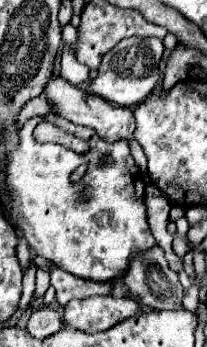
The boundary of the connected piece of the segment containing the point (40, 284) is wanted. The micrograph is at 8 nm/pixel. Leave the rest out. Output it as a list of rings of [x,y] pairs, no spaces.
[[[37,270],[37,280],[35,280],[35,292],[33,292],[33,300],[41,298],[45,294],[45,290],[49,288],[49,274],[45,270]]]

